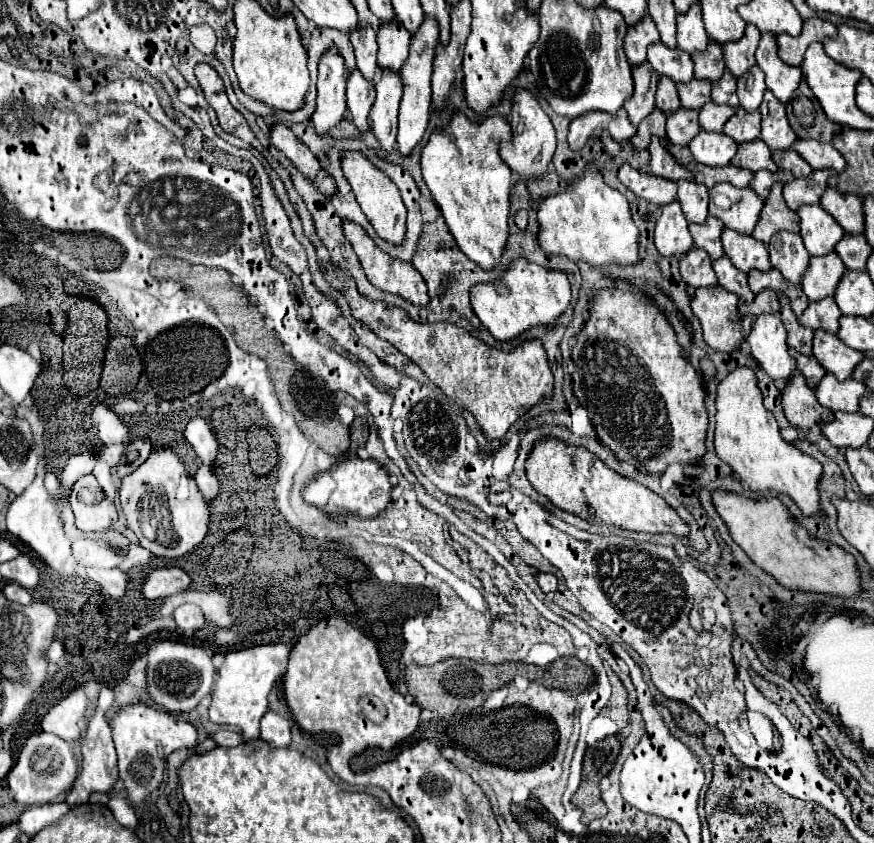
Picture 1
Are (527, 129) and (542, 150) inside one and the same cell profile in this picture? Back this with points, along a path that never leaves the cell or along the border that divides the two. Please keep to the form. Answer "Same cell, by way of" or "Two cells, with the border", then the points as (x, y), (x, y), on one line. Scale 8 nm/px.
Same cell, by way of (550, 143)

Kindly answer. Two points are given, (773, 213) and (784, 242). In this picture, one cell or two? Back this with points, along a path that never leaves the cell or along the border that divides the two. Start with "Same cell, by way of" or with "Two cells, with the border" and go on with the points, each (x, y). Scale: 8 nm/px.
Two cells, with the border (768, 246), (769, 241), (772, 241), (772, 238), (774, 238), (774, 236), (778, 234), (779, 231), (788, 231), (794, 234), (800, 234)

